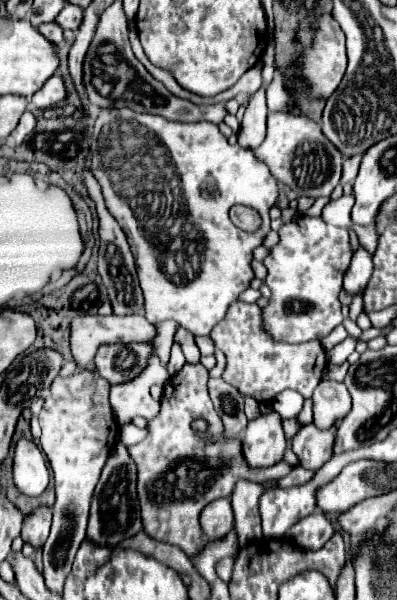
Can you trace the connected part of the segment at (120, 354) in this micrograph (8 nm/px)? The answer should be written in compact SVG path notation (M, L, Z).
M102 344L96 352L96 370L110 384L134 380L148 364L152 344Z

